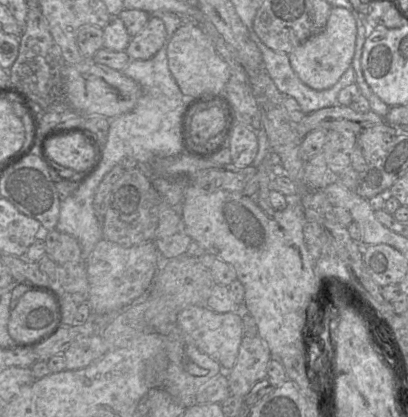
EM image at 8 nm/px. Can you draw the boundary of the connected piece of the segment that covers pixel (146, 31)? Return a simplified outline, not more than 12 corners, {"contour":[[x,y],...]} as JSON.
{"contour":[[159,16],[132,37],[132,60],[152,58],[168,42]]}

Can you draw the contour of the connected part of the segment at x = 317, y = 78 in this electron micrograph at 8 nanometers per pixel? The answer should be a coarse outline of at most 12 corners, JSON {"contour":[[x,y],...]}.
{"contour":[[333,7],[324,29],[288,53],[308,87],[351,67],[357,24]]}

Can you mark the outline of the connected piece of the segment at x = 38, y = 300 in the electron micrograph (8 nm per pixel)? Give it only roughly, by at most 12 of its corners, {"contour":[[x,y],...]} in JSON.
{"contour":[[25,292],[11,310],[15,342],[37,343],[60,327],[59,304]]}

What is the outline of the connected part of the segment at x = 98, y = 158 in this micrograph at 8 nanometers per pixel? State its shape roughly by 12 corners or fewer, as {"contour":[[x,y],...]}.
{"contour":[[80,134],[47,139],[42,151],[56,163],[85,175],[102,154]]}

